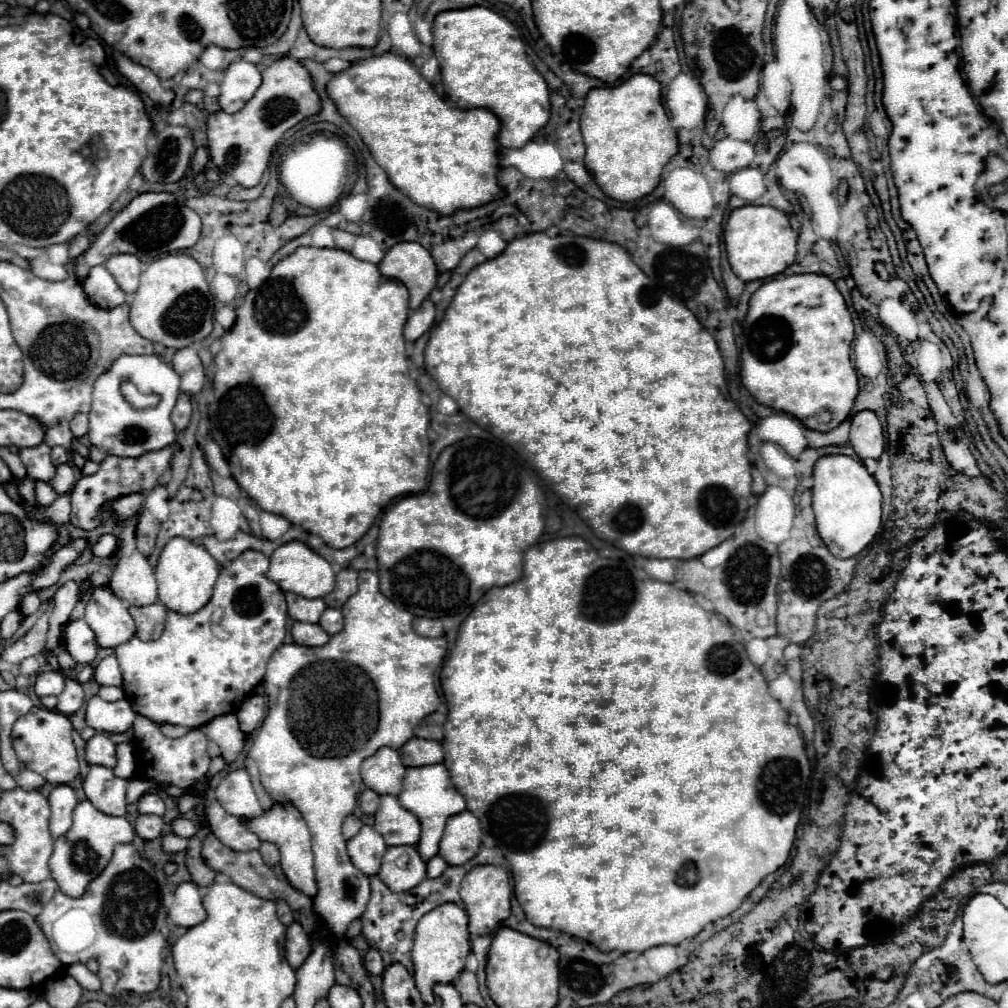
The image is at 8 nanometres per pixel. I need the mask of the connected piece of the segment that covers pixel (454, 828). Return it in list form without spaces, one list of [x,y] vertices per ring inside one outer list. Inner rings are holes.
[[[464,810],[452,820],[448,820],[442,842],[440,842],[440,856],[450,864],[450,866],[460,866],[466,864],[470,858],[474,858],[480,850],[480,836],[482,828],[476,816],[472,812]]]

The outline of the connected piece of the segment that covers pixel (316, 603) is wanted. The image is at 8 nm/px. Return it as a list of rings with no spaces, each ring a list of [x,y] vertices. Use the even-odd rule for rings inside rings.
[[[286,594],[288,602],[288,616],[298,622],[318,622],[322,612],[326,610],[326,604],[320,598],[306,600],[296,594]]]

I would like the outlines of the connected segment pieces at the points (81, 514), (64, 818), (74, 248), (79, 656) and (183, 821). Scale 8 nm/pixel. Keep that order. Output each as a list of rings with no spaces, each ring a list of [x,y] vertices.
[[[162,448],[158,452],[148,452],[138,458],[118,458],[118,456],[106,456],[100,462],[100,470],[92,476],[82,476],[76,486],[72,488],[72,514],[70,514],[70,524],[82,530],[94,530],[98,528],[104,520],[104,504],[118,500],[120,496],[136,494],[136,492],[148,492],[158,484],[158,478],[164,474],[164,470],[170,468],[174,456],[174,448]]]
[[[68,784],[56,786],[50,794],[48,794],[48,802],[50,802],[50,832],[54,838],[64,836],[70,830],[72,824],[72,810],[76,808],[76,796],[72,792],[72,788]]]
[[[82,234],[82,236],[78,236],[72,244],[70,244],[70,250],[68,250],[68,256],[70,256],[70,260],[76,260],[86,248],[90,246],[90,238],[86,236],[86,234]]]
[[[72,620],[64,626],[64,642],[62,646],[72,654],[72,658],[80,664],[90,664],[96,658],[98,646],[94,640],[94,632],[88,624],[80,620]]]
[[[176,818],[172,822],[172,832],[178,834],[178,836],[182,836],[182,838],[192,838],[198,832],[198,828],[200,826],[196,822],[188,820],[188,818]]]

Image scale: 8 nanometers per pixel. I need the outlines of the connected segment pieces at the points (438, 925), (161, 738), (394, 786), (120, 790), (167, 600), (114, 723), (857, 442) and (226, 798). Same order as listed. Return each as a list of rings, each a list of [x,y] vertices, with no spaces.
[[[442,904],[420,918],[416,928],[414,948],[412,948],[412,962],[414,962],[414,980],[426,1004],[432,1004],[434,1000],[434,994],[432,994],[434,984],[452,982],[462,972],[468,952],[470,952],[468,916],[462,906]]]
[[[134,724],[134,742],[138,742],[136,750],[142,758],[140,768],[146,768],[146,774],[154,782],[166,782],[178,788],[188,788],[190,784],[204,778],[208,770],[210,764],[210,758],[206,754],[208,738],[200,728],[190,730],[186,736],[172,740],[160,732],[158,724]]]
[[[388,746],[380,748],[376,754],[366,758],[360,768],[364,784],[370,790],[378,794],[390,794],[390,796],[400,794],[404,772],[406,772],[406,766],[402,764],[398,750]]]
[[[90,766],[84,780],[86,798],[104,814],[124,816],[126,814],[126,788],[128,780],[116,778],[110,768]]]
[[[176,536],[164,546],[158,558],[158,566],[156,566],[158,598],[166,608],[178,614],[194,614],[200,608],[204,608],[204,604],[212,598],[212,588],[218,574],[220,574],[220,566],[204,546],[198,546],[188,538]]]
[[[92,696],[88,700],[86,708],[86,724],[96,728],[98,732],[108,734],[122,734],[128,728],[132,728],[136,718],[136,712],[128,704],[128,700],[118,702],[104,702],[98,696]]]
[[[870,410],[858,412],[852,418],[852,430],[850,430],[850,446],[856,450],[856,454],[864,458],[880,458],[884,452],[884,428],[878,420],[878,416]]]
[[[232,770],[212,790],[212,796],[232,816],[252,818],[252,816],[262,814],[262,806],[254,794],[254,788],[252,788],[252,782],[250,782],[246,770]]]

